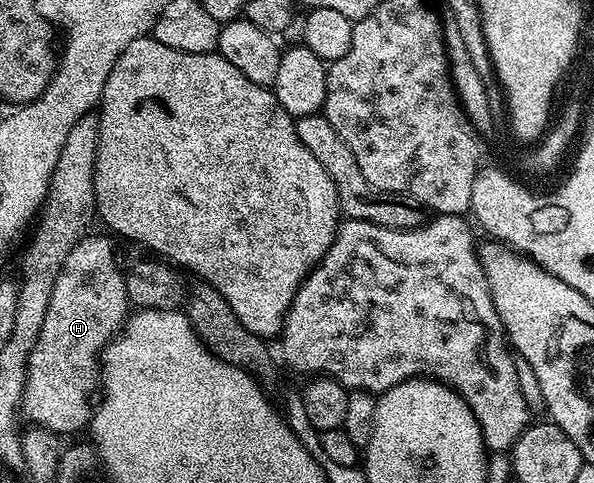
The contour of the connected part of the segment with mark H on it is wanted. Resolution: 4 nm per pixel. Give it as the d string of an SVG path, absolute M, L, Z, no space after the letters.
M89 235L83 237L74 247L74 251L70 251L70 255L66 255L66 263L62 263L62 271L58 275L58 283L54 283L54 295L50 295L50 307L46 307L46 323L42 323L42 335L38 335L38 343L34 343L34 351L30 351L30 359L28 360L28 374L26 375L26 383L24 384L24 400L22 402L23 416L28 416L33 426L41 429L49 429L50 432L57 435L65 435L64 433L76 433L80 428L87 426L90 421L90 408L88 409L88 400L92 397L92 392L96 389L96 369L98 373L98 362L101 360L102 354L108 348L108 344L114 340L117 333L124 328L125 321L130 316L130 302L128 300L128 292L126 291L126 283L124 282L125 270L120 269L120 265L116 262L116 249L112 246L113 238L95 237Z

